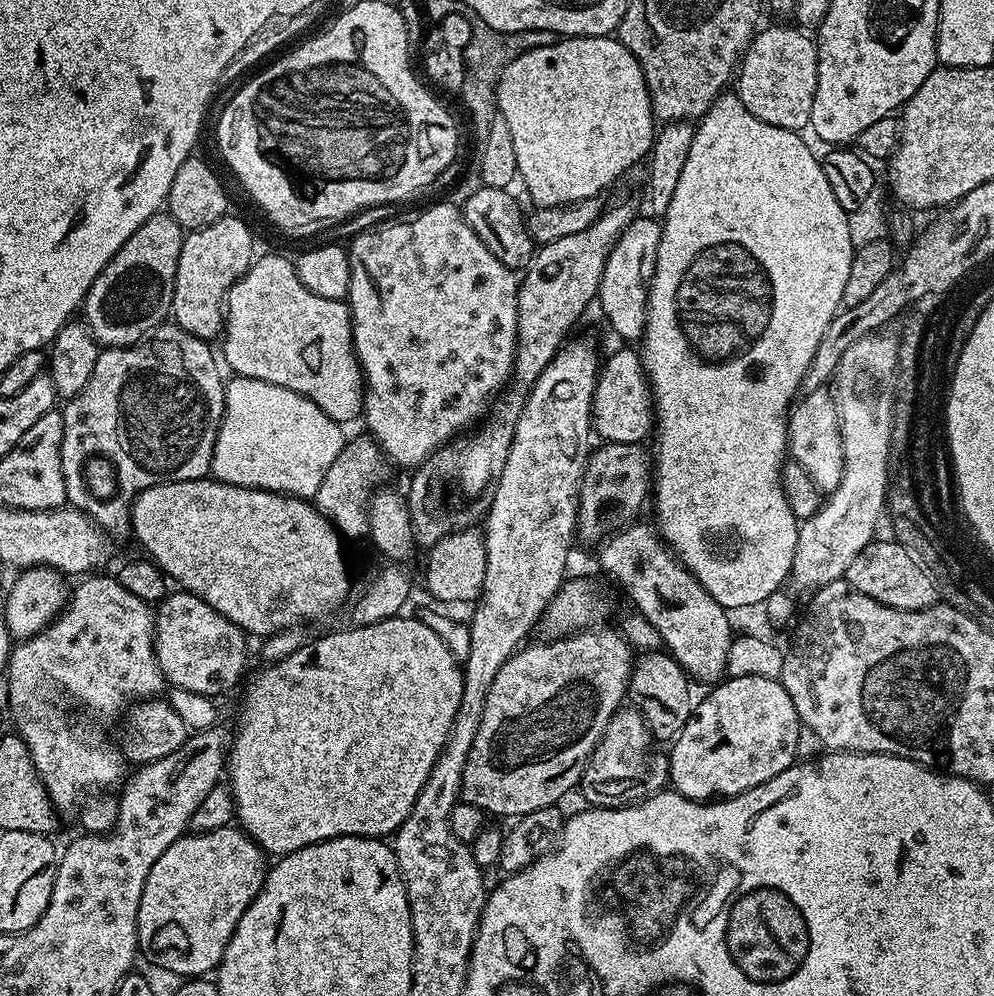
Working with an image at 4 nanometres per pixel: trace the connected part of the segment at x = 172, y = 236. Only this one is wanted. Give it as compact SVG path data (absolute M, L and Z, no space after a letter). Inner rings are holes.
M167 210L155 212L110 258L110 262L94 278L82 305L83 323L92 331L97 345L124 348L143 340L153 328L165 323L172 311L174 278L178 270L178 254L186 232Z

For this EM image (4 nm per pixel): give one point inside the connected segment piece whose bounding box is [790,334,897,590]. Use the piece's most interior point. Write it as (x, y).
(865, 393)

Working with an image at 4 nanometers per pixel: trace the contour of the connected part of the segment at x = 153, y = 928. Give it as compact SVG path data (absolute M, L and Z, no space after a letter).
M229 826L209 832L192 832L177 838L166 850L166 854L162 854L162 858L158 858L158 862L154 862L154 866L150 866L150 874L146 874L146 886L142 890L142 902L138 906L138 922L136 923L136 939L143 959L145 956L150 963L157 964L158 967L165 968L168 972L173 972L174 975L180 976L179 978L204 978L215 973L226 954L226 946L230 942L242 914L246 914L250 902L254 902L254 898L262 890L264 878L270 867L269 861L266 862L264 859L266 859L264 849L254 843L252 837L239 826Z

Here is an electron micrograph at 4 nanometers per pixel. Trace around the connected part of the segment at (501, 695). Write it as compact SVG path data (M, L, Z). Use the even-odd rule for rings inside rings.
M608 627L548 638L545 644L529 643L513 652L502 670L498 670L486 698L486 710L482 710L478 734L466 758L460 787L463 803L478 806L485 814L493 812L496 816L519 818L530 814L530 810L559 805L560 799L579 785L584 767L594 754L610 718L625 703L629 695L628 681L632 679L634 651Z

